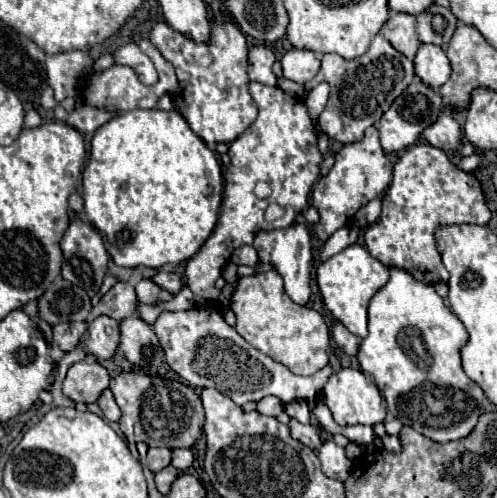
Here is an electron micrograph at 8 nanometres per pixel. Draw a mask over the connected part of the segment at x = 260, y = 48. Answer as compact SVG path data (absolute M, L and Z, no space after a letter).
M252 45L248 51L248 77L250 82L276 85L276 75L272 73L274 51L266 45Z

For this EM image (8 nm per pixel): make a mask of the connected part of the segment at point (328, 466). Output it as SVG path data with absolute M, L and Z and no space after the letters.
M326 441L320 447L318 457L320 457L320 463L322 463L322 471L328 477L334 477L334 479L340 479L340 481L348 479L350 469L352 469L352 461L346 457L344 449L338 447L334 441Z

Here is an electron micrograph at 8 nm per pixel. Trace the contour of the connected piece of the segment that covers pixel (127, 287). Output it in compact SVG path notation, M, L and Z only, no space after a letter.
M118 281L106 295L102 295L102 299L93 307L92 313L94 317L108 315L116 321L138 315L138 299L134 287L130 283Z

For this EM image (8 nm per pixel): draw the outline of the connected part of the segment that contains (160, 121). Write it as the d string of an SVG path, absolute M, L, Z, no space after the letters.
M134 109L126 111L122 115L112 117L106 125L102 125L92 139L92 149L90 149L90 159L88 159L82 172L82 199L84 199L84 217L90 221L98 233L104 237L106 249L112 257L112 261L120 267L152 267L158 269L162 265L178 265L198 253L198 249L204 245L204 241L210 237L214 231L214 225L218 221L220 213L220 203L222 203L222 193L224 188L224 179L222 170L217 159L216 153L206 147L206 143L194 135L184 121L184 117L178 111L160 111L160 109Z

